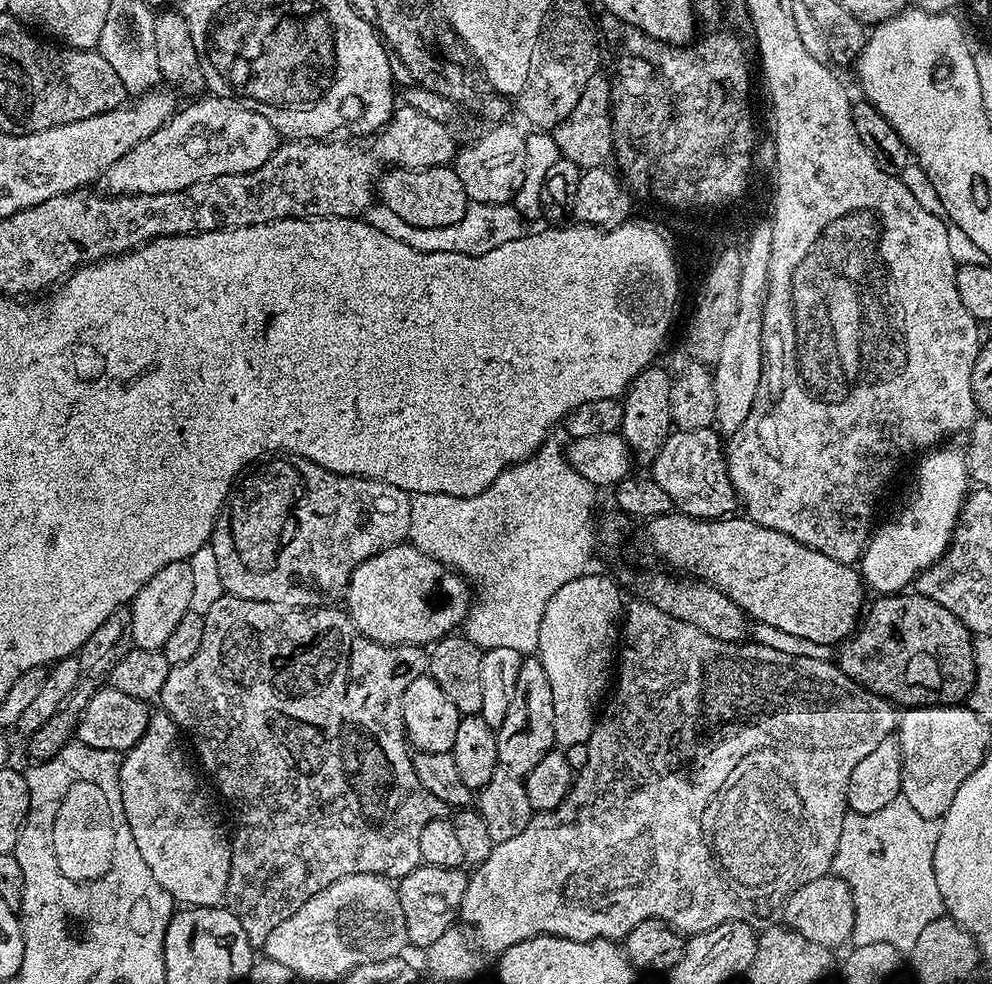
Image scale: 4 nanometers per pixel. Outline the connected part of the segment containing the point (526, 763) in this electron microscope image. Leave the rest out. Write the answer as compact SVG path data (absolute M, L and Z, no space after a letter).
M532 654L521 659L518 674L518 686L514 686L514 698L510 698L510 710L506 710L506 718L502 726L495 729L498 746L499 767L510 774L526 777L548 752L553 751L554 738L554 694L550 694L550 678L543 659Z

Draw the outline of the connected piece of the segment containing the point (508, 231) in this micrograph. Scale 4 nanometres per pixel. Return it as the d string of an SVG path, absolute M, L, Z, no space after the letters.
M376 202L364 212L362 217L368 225L381 230L390 238L413 246L422 253L464 253L481 256L503 243L512 242L526 234L526 221L513 203L506 204L473 204L469 203L466 214L460 222L446 227L410 226L385 204Z

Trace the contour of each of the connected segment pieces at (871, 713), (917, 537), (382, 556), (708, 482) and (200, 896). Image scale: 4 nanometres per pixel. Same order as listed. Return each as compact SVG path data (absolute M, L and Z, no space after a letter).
M636 598L633 601L633 604L631 601L627 605L622 617L622 647L618 652L618 675L614 680L614 691L611 693L611 696L613 695L612 701L610 701L610 696L607 703L603 705L594 730L588 739L589 761L587 765L575 773L574 783L571 790L568 791L568 796L557 808L549 812L535 813L532 821L526 826L526 830L522 830L522 834L518 834L520 840L510 838L501 844L493 844L490 856L485 861L482 861L481 864L475 865L474 871L471 873L466 894L460 903L458 916L461 921L465 920L463 921L465 925L470 926L475 939L477 941L480 939L493 954L502 953L510 946L535 936L561 936L571 940L610 940L620 942L625 939L628 932L634 930L640 922L644 922L647 919L661 918L681 934L708 932L710 929L722 926L731 920L757 922L756 920L766 919L775 908L777 911L784 901L794 894L794 890L806 886L806 882L814 882L814 878L822 878L832 872L834 854L838 850L838 840L842 838L842 824L845 816L850 811L848 807L850 774L854 774L854 766L858 766L858 762L862 762L862 758L866 758L866 754L870 754L870 750L874 750L879 744L889 740L893 733L897 731L897 705L893 704L891 700L885 700L884 697L869 692L868 689L862 687L858 682L854 682L832 660L819 660L809 656L791 656L777 648L762 646L755 642L732 643L730 641L719 641L718 638L711 637L703 633L702 630L698 630L696 626L690 626L687 622L679 621L678 618L663 613L662 610L658 610L657 606L652 605L647 600Z
M940 446L929 451L917 470L916 476L920 481L916 484L916 493L908 504L908 509L897 520L871 533L864 555L858 561L858 571L867 587L876 591L876 594L900 594L904 588L913 583L921 572L925 572L931 564L936 563L944 555L948 543L952 541L952 531L956 529L956 521L960 519L960 508L964 504L964 497L970 491L968 467L964 461L964 452L961 449Z
M405 542L403 544L396 544L392 548L382 550L378 554L371 556L369 560L361 562L352 572L352 577L346 589L346 597L347 596L348 604L346 603L346 611L348 615L352 617L352 621L356 623L356 629L374 642L378 642L379 644L419 644L421 646L431 646L444 636L453 635L453 633L463 625L464 620L468 616L470 607L470 584L459 572L446 567L442 562L438 562L426 554L422 554L422 550L418 550L411 542Z
M715 427L703 428L702 430L690 430L689 432L673 431L658 450L655 460L650 465L650 475L653 480L670 494L672 507L677 512L686 516L693 516L695 520L719 520L727 517L735 508L738 508L738 497L736 487L728 473L728 457L726 455L726 444L723 444L721 433Z
M156 710L151 713L146 734L129 748L120 764L120 789L122 806L126 810L126 822L138 842L138 850L150 866L154 878L163 886L173 901L184 906L211 908L225 899L232 865L232 845L226 832L216 825L208 800L196 785L196 776L180 749L182 733L167 712Z

